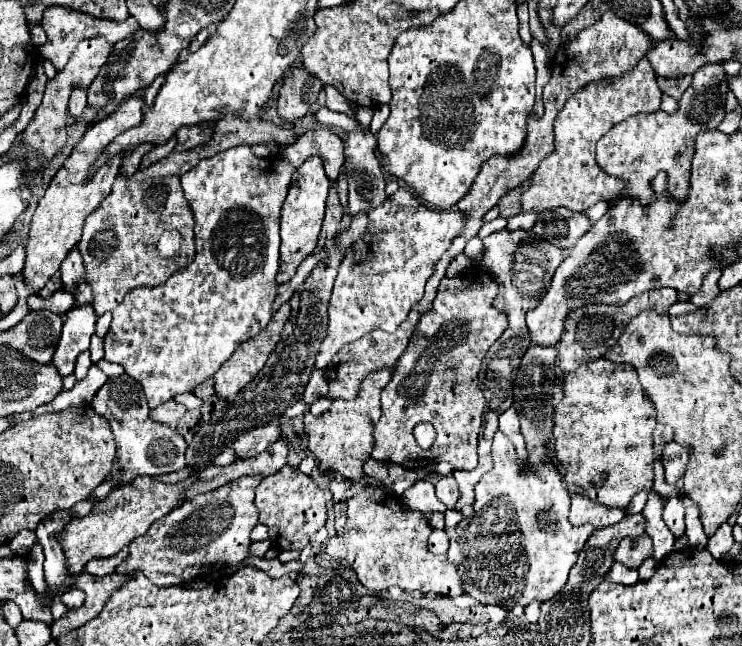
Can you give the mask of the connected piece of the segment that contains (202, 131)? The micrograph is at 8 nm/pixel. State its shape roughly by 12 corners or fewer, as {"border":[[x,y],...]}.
{"border":[[212,124],[184,126],[176,150],[192,150],[212,138]]}

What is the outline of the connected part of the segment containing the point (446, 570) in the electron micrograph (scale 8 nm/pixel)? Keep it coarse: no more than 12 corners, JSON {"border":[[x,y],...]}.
{"border":[[392,490],[348,500],[326,552],[368,590],[462,594]]}

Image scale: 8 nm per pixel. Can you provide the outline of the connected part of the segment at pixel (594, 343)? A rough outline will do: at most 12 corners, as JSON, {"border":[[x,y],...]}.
{"border":[[672,288],[624,306],[590,304],[568,314],[558,366],[572,372],[612,348],[644,310],[668,314]]}

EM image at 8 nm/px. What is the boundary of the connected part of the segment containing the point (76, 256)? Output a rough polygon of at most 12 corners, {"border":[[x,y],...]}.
{"border":[[72,248],[64,260],[62,284],[74,290],[82,282],[84,266],[78,248]]}

